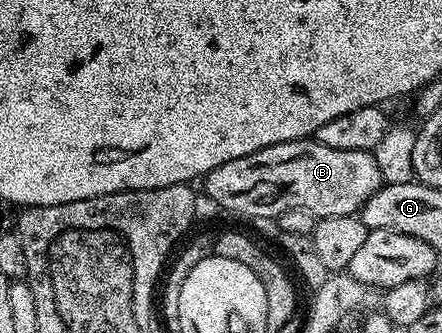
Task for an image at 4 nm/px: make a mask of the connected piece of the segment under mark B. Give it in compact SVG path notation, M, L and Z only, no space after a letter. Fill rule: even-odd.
M313 138L297 139L280 145L272 145L252 153L248 157L236 157L204 177L206 195L218 207L231 211L234 215L247 215L250 219L277 220L288 209L308 209L318 219L344 217L361 212L362 206L382 188L382 174L373 154L356 149L328 149Z

